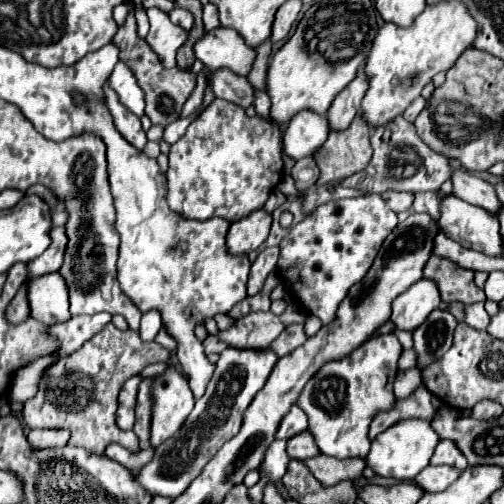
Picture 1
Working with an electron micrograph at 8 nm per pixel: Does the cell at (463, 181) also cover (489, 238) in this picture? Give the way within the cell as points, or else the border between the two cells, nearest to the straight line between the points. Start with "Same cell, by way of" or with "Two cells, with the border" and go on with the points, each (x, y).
Two cells, with the border (453, 193), (454, 196), (474, 204), (474, 206), (480, 206), (486, 212), (497, 216)

